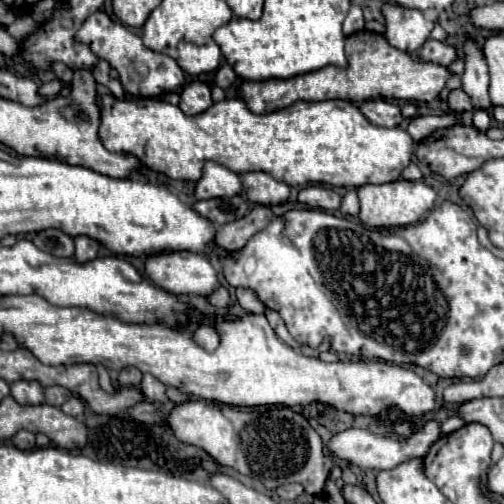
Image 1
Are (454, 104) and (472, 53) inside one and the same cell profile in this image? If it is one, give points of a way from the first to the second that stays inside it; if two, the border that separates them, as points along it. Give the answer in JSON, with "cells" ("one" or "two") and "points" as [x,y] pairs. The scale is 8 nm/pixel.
{"cells":"two","points":[[462,88],[465,90],[465,93],[468,93],[469,97],[471,97],[474,105],[474,110]]}

